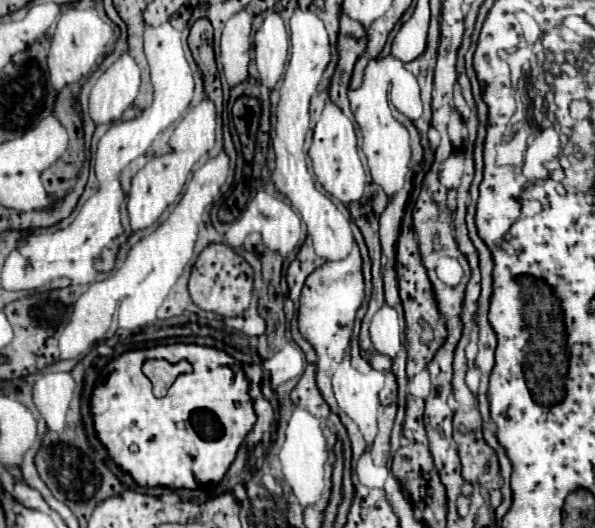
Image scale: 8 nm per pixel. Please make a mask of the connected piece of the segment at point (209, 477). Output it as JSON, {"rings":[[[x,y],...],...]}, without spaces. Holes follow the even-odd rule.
{"rings":[[[176,343],[130,350],[114,358],[100,380],[90,400],[94,430],[112,460],[140,486],[198,488],[198,482],[218,484],[256,422],[240,362],[216,348]],[[148,358],[188,360],[194,370],[192,376],[178,376],[164,398],[156,398],[150,380],[142,374],[142,364]]]}

